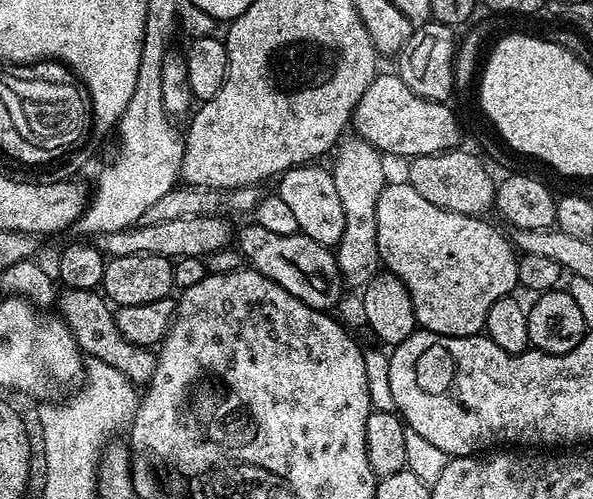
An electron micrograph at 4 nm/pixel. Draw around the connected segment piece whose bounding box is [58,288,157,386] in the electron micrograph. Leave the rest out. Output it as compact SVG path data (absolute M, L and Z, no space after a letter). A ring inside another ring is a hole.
M64 288L58 296L59 304L59 315L68 323L68 329L76 336L80 351L85 357L106 362L106 366L114 366L114 370L122 370L122 374L126 374L126 378L137 386L147 385L156 369L157 353L137 348L129 340L122 338L113 305L99 291Z

